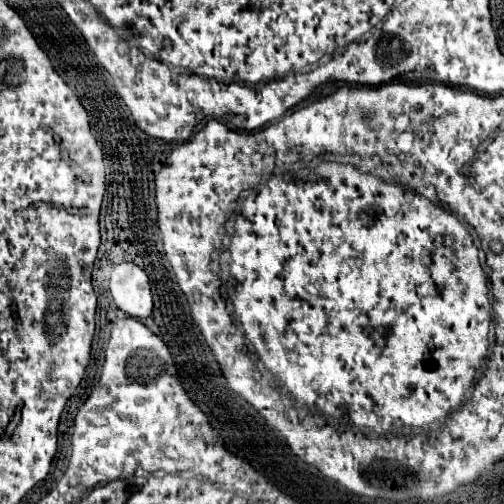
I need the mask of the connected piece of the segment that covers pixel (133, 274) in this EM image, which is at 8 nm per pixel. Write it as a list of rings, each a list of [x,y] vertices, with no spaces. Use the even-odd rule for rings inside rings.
[[[130,262],[116,264],[110,276],[110,294],[116,306],[138,320],[144,320],[152,314],[152,292],[148,274]]]

